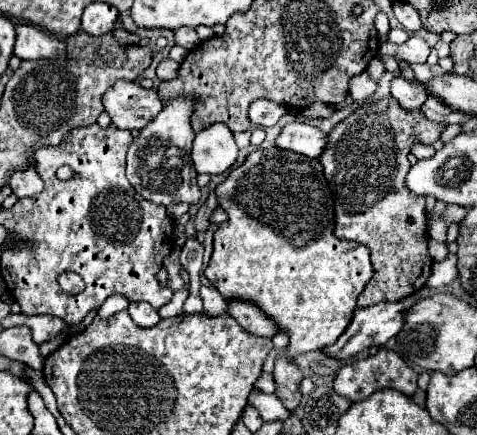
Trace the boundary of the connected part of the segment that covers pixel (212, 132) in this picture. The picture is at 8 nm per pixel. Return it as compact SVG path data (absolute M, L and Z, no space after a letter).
M211 125L207 131L197 133L193 151L191 151L191 159L193 159L197 173L209 173L209 175L225 173L237 161L237 145L235 145L233 133L227 129L227 125Z

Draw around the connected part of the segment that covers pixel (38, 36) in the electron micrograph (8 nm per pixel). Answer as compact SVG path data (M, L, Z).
M15 25L15 55L19 59L51 59L55 55L65 55L65 43L35 25Z

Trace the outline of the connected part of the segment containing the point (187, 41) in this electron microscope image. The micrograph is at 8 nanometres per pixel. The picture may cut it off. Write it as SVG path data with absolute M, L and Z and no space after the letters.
M179 27L175 31L175 43L181 45L181 47L185 47L187 51L191 51L197 45L197 33L195 33L195 29L191 29L191 27Z

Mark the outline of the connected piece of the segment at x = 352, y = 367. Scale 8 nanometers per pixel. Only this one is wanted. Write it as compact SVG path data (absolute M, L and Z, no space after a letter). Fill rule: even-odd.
M379 349L375 355L371 355L367 359L353 361L353 363L347 363L345 367L341 367L337 379L333 381L333 387L339 395L347 397L349 401L367 399L371 393L381 391L381 389L397 389L411 397L417 391L417 373L395 351Z

